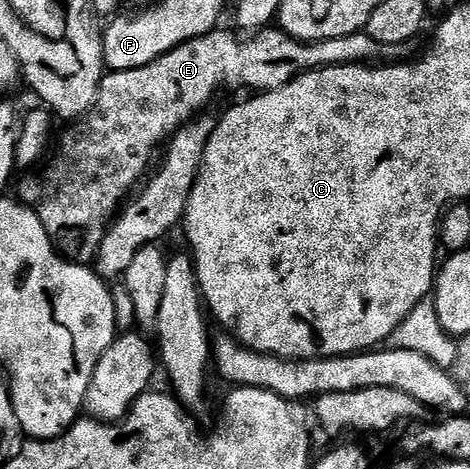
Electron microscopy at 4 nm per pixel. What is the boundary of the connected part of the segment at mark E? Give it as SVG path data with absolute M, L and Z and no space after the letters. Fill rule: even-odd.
M216 28L197 40L189 40L173 48L165 56L145 64L145 68L104 73L95 109L79 124L84 126L69 131L60 140L55 159L40 174L31 174L20 184L18 201L29 207L41 220L41 224L45 224L45 232L51 238L51 243L64 258L80 264L96 261L99 245L102 244L113 219L152 169L151 157L154 156L155 149L157 154L172 134L196 116L202 115L206 111L203 109L218 96L219 90L227 90L230 86L235 90L244 86L245 89L251 90L247 92L276 90L307 70L320 70L323 66L371 64L378 59L375 57L381 54L380 46L366 32L339 36L337 40L324 42L298 42L284 30L268 28L244 37L242 42L238 33L230 34L223 29Z

